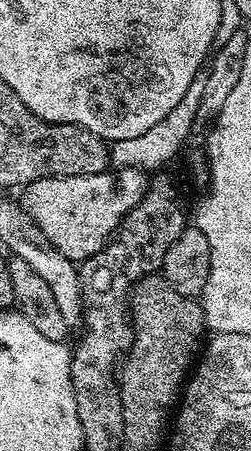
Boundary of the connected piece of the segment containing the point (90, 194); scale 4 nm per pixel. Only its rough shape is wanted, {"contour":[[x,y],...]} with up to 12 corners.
{"contour":[[139,168],[23,189],[43,243],[74,262],[108,245],[148,181]]}

